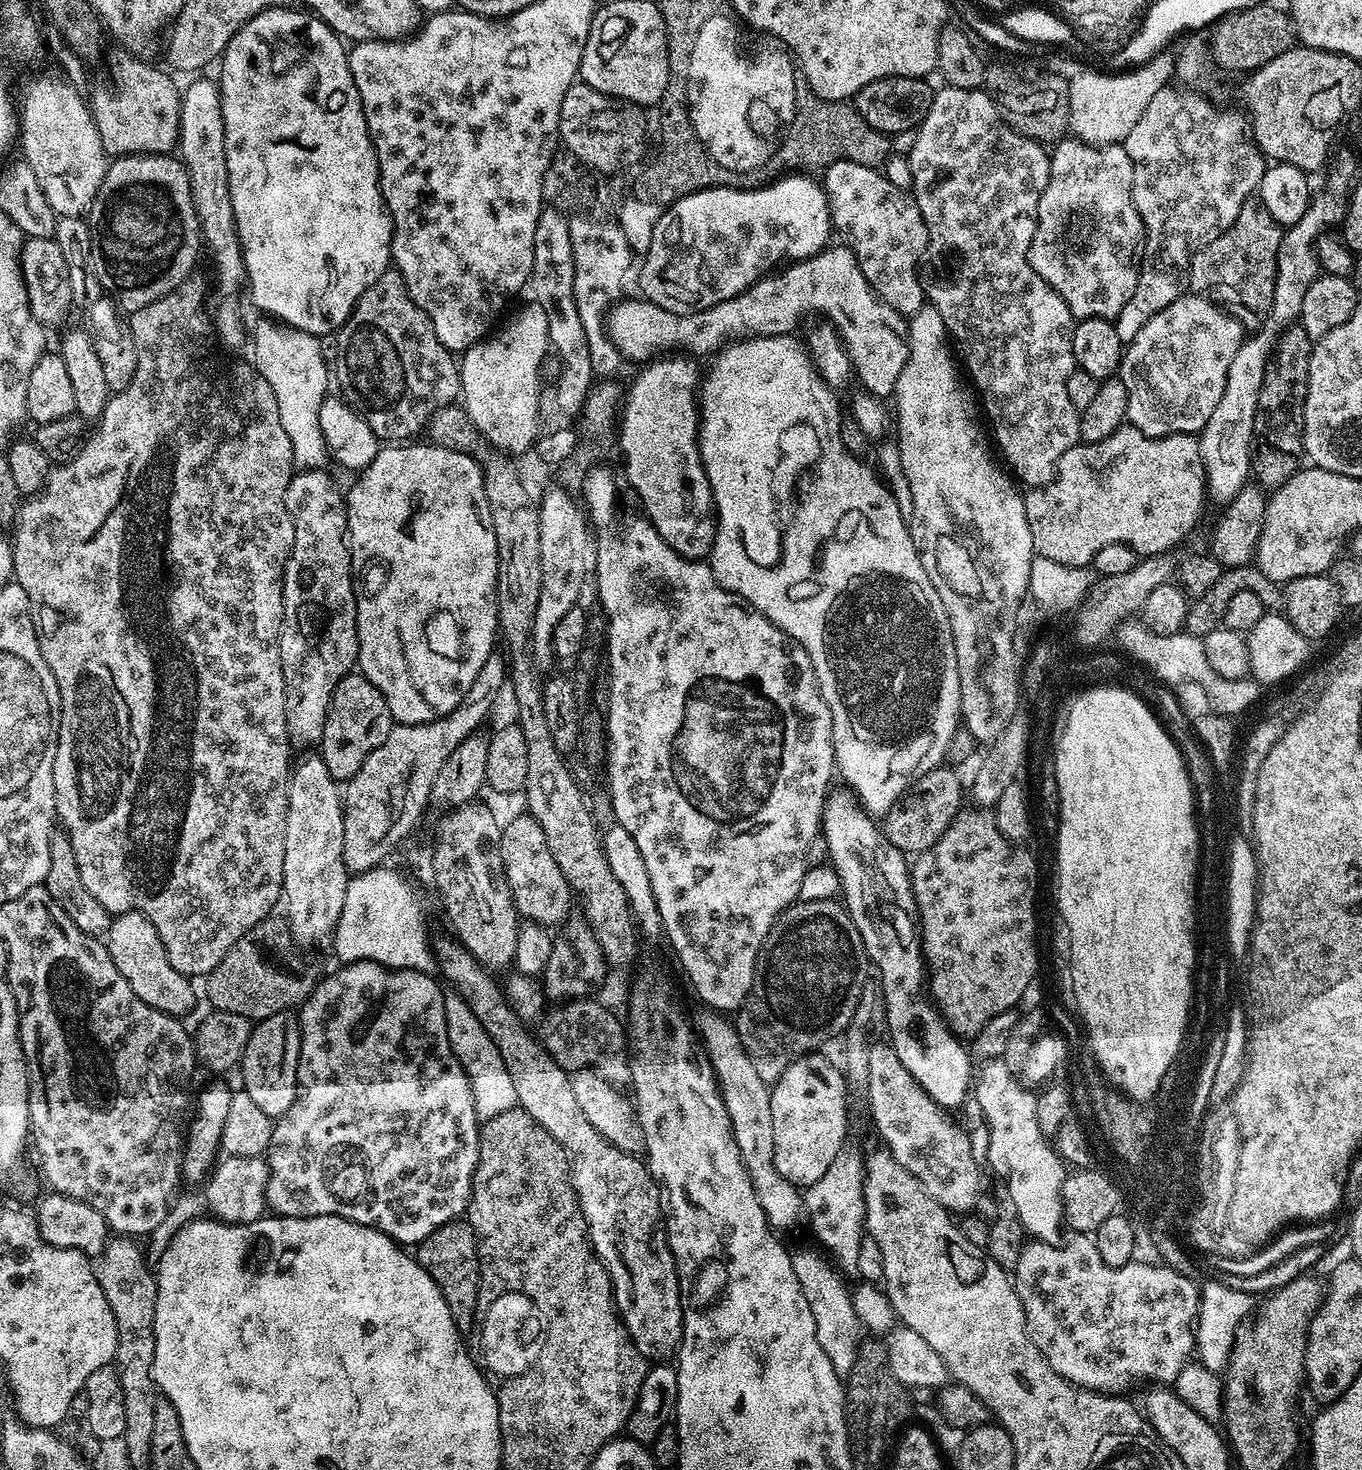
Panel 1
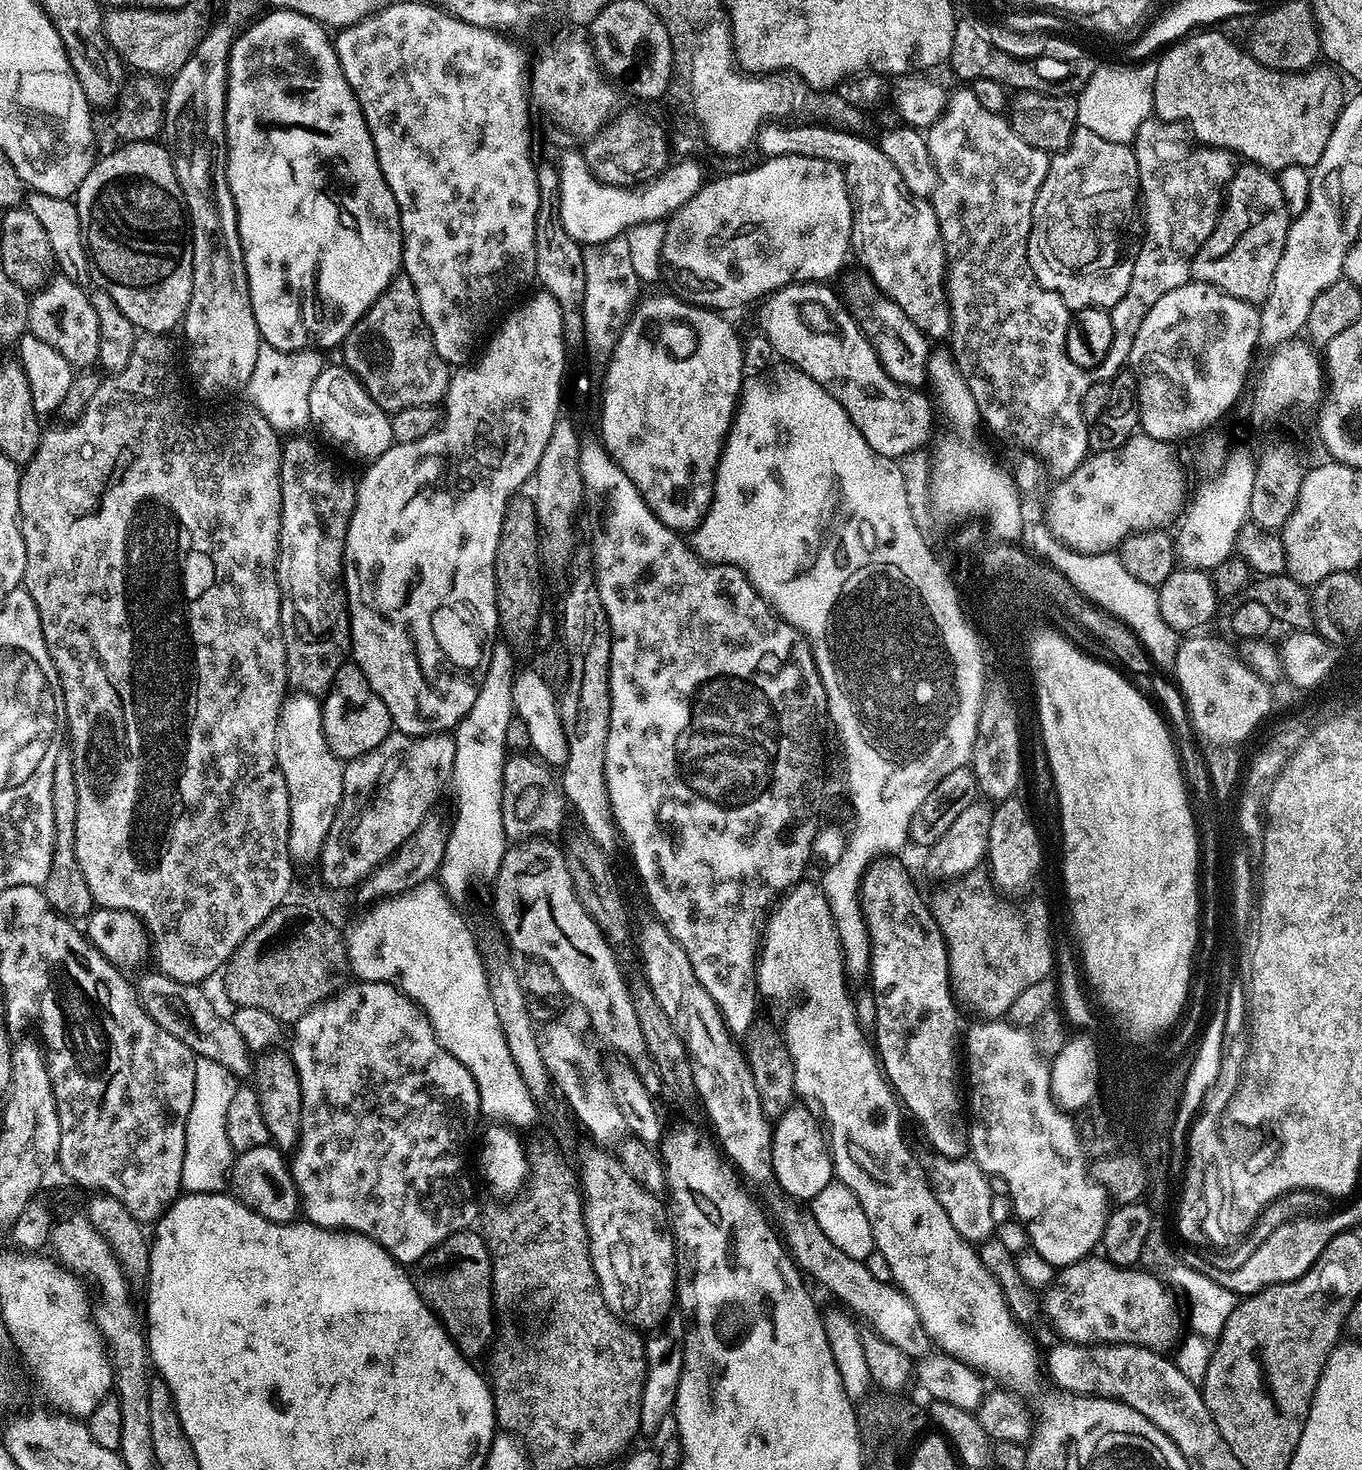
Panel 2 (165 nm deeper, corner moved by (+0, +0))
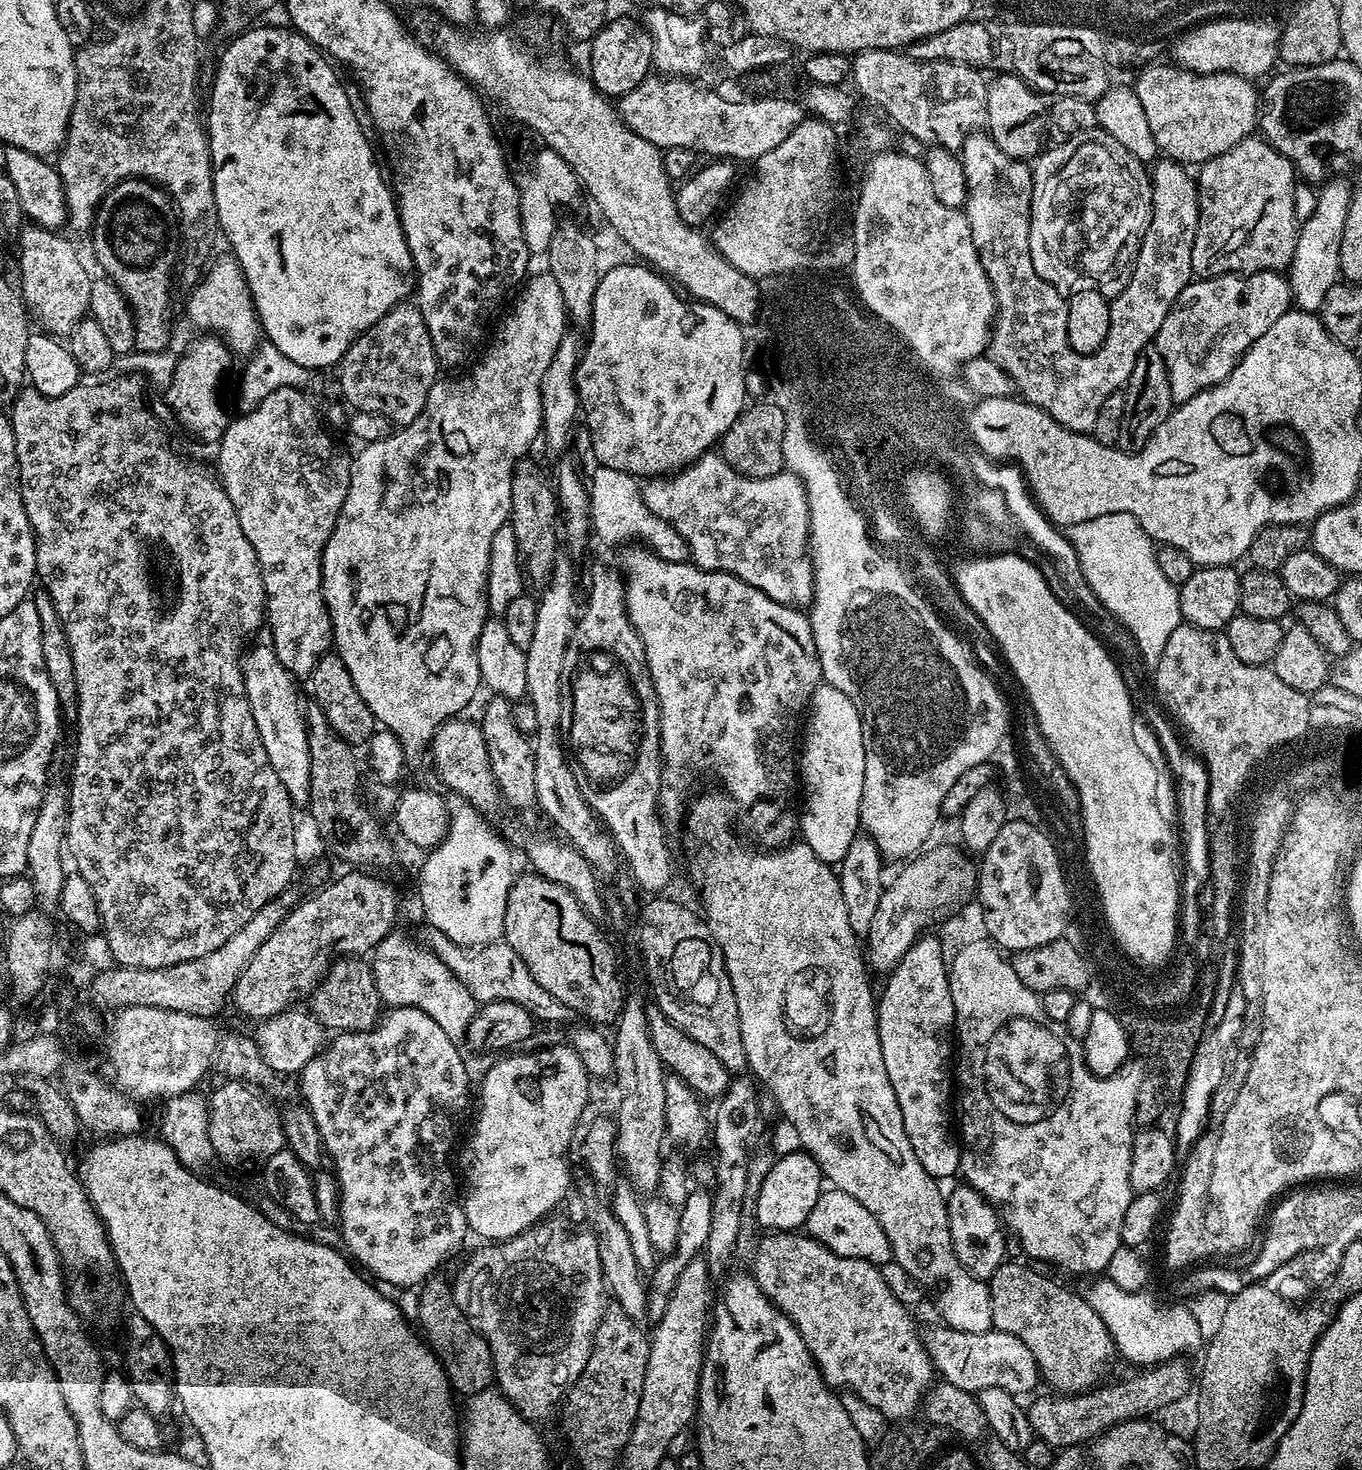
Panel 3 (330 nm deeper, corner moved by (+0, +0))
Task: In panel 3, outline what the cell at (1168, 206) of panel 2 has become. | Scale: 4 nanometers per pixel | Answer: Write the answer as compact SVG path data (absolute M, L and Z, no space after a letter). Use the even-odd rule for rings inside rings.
M983 131L973 132L968 136L963 148L958 152L962 162L962 170L968 182L968 198L962 209L970 226L970 234L974 238L974 246L978 250L978 258L990 278L990 286L996 299L996 318L992 321L992 334L988 338L989 360L992 360L1006 374L1010 374L1015 395L1027 404L1038 406L1054 422L1066 426L1071 432L1091 434L1094 422L1098 422L1098 410L1102 410L1102 402L1110 398L1110 394L1121 391L1124 383L1133 379L1136 361L1140 359L1145 348L1155 341L1158 330L1170 314L1178 294L1193 279L1192 251L1194 250L1194 234L1198 230L1200 217L1200 190L1185 165L1167 158L1155 161L1151 169L1152 182L1152 214L1148 229L1140 243L1140 249L1132 264L1132 274L1128 277L1128 285L1124 291L1114 298L1114 314L1110 318L1110 334L1106 334L1106 342L1097 352L1078 354L1070 346L1066 338L1065 297L1057 288L1050 286L1034 270L1034 262L1030 258L1030 226L1028 220L1032 216L1032 170L1025 161L1015 160L1002 154L1000 147L992 141L991 136Z

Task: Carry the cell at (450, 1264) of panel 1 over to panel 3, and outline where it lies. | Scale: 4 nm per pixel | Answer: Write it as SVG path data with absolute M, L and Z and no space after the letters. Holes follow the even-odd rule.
M429 1278L419 1285L420 1324L423 1339L436 1353L453 1393L467 1398L493 1387L496 1371L492 1361L492 1351L488 1340L464 1317L464 1312L457 1306L452 1293L451 1283L446 1279Z

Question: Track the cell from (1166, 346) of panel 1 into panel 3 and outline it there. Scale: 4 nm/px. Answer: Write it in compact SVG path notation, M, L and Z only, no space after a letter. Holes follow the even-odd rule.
M1279 271L1210 276L1189 282L1182 294L1178 294L1170 314L1166 314L1154 341L1155 348L1162 354L1162 362L1166 362L1173 401L1189 400L1207 388L1221 384L1249 346L1262 338L1262 334L1266 334L1266 330L1270 330L1270 326L1274 326L1274 322L1278 322L1278 318L1282 318L1282 314L1289 311L1293 304L1288 277Z

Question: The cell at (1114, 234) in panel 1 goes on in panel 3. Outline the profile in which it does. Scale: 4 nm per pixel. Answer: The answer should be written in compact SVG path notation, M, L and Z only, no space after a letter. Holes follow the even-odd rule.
M1104 136L1102 142L1105 145L1088 139L1092 138L1072 138L1060 142L1057 148L1049 147L1041 151L1031 165L1030 258L1041 278L1062 294L1097 288L1102 295L1115 298L1128 285L1128 277L1132 274L1130 262L1135 261L1148 229L1152 214L1152 182L1149 173L1140 169L1143 168L1141 161L1134 159L1129 152L1108 149L1117 147L1114 138Z

